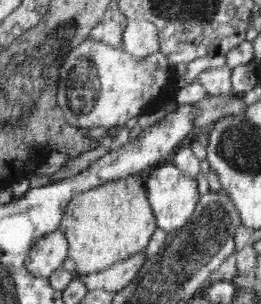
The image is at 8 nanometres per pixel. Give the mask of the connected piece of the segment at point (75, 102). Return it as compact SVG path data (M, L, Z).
M88 37L67 55L61 69L57 100L65 121L80 130L124 125L141 113L159 111L165 107L164 102L177 101L179 93L179 89L173 88L175 74L169 70L165 54L159 51L139 58L127 53L123 45L113 46Z

